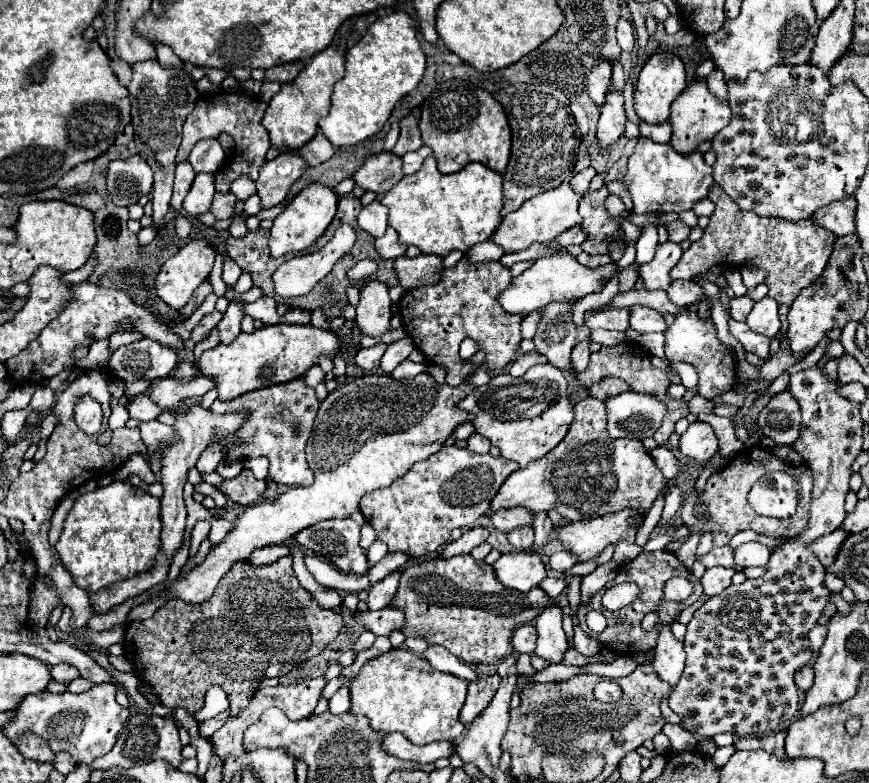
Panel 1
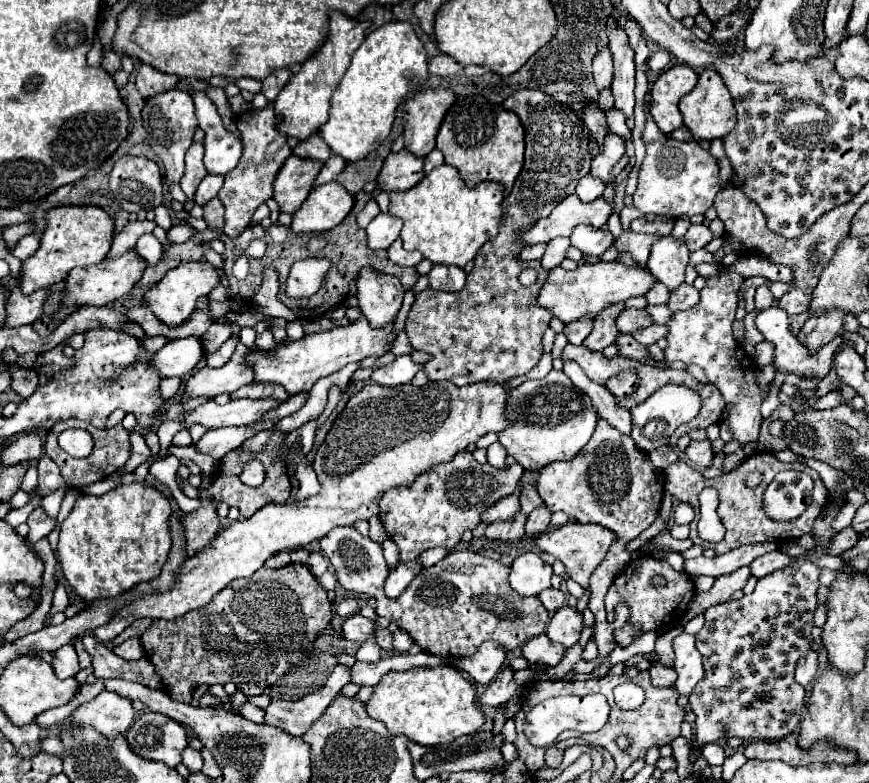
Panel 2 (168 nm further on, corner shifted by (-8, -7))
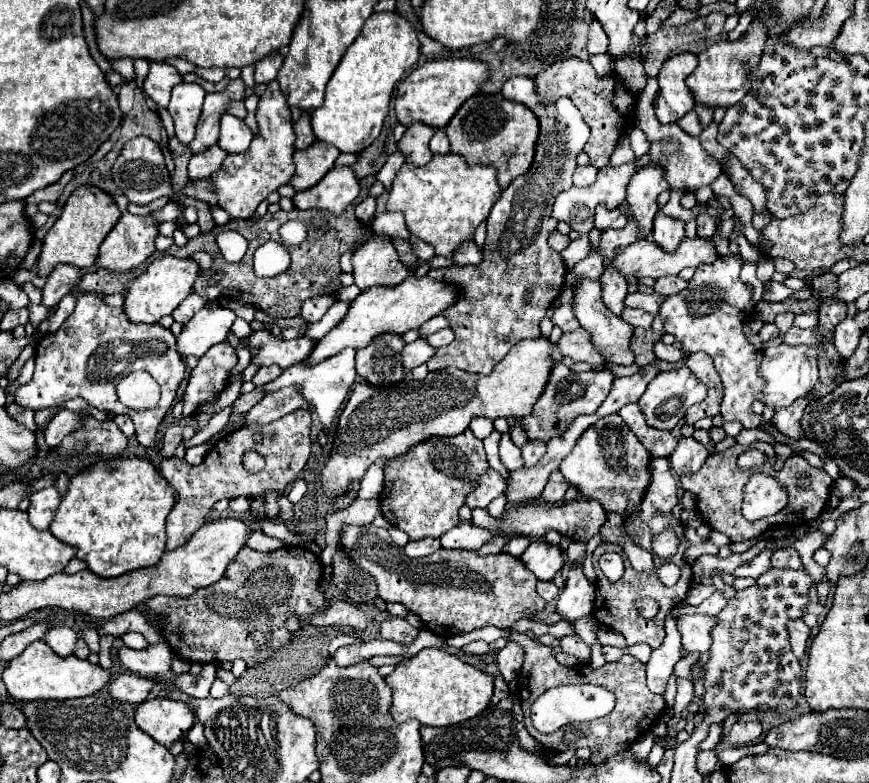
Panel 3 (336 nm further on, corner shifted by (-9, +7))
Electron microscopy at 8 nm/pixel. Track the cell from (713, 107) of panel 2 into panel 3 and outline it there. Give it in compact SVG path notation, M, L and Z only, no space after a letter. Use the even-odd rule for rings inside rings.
M751 22L747 34L743 38L739 38L735 42L719 42L719 44L707 46L699 54L699 66L687 78L687 86L695 96L695 104L711 108L711 110L729 108L729 106L737 104L751 88L749 70L745 68L745 64L747 62L755 64L759 60L765 38L767 38L765 26L761 22Z

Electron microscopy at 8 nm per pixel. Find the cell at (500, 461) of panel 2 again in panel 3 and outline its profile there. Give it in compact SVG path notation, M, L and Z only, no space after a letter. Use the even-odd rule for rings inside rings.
M503 434L501 436L501 442L499 442L499 458L501 458L501 462L505 464L507 470L517 470L517 468L523 466L521 450L511 442L509 434Z

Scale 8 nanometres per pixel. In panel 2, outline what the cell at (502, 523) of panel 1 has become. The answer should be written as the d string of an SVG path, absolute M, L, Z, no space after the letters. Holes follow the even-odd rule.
M510 494L506 498L500 498L494 506L490 506L488 510L484 510L484 514L480 514L480 520L484 524L490 524L494 520L508 520L512 518L516 512L520 512L520 502L518 502L518 494Z

